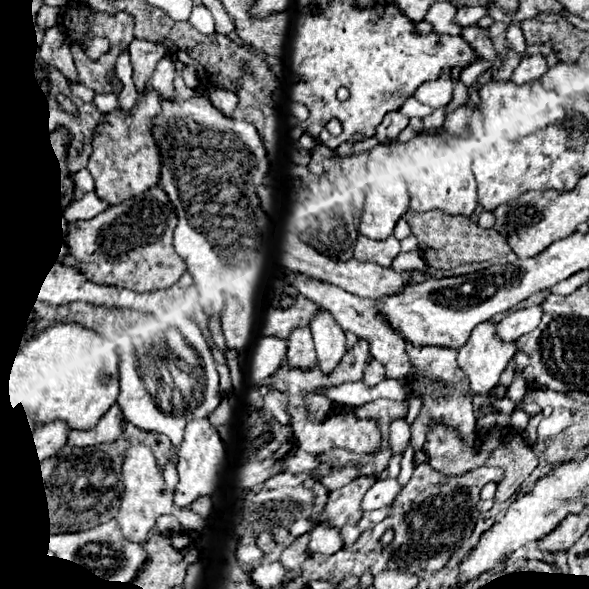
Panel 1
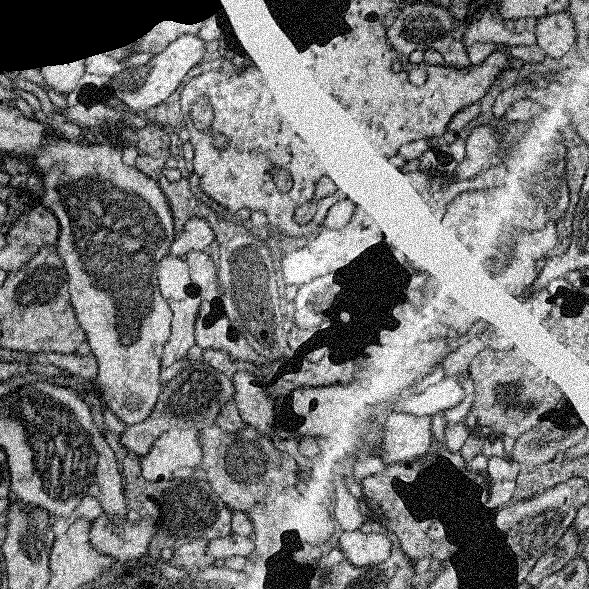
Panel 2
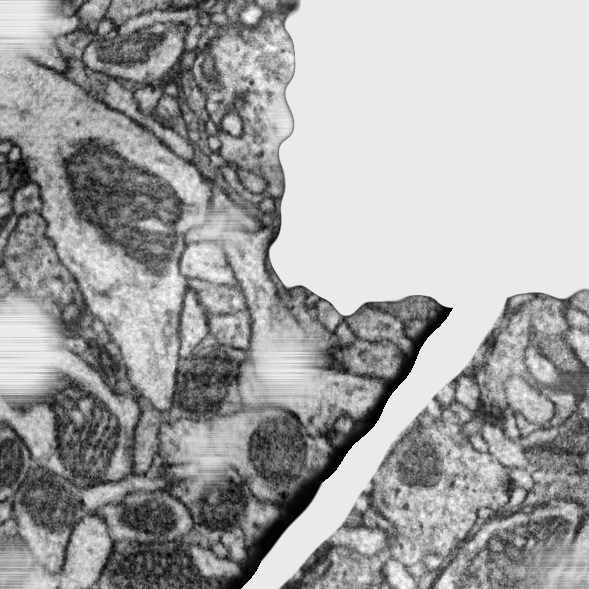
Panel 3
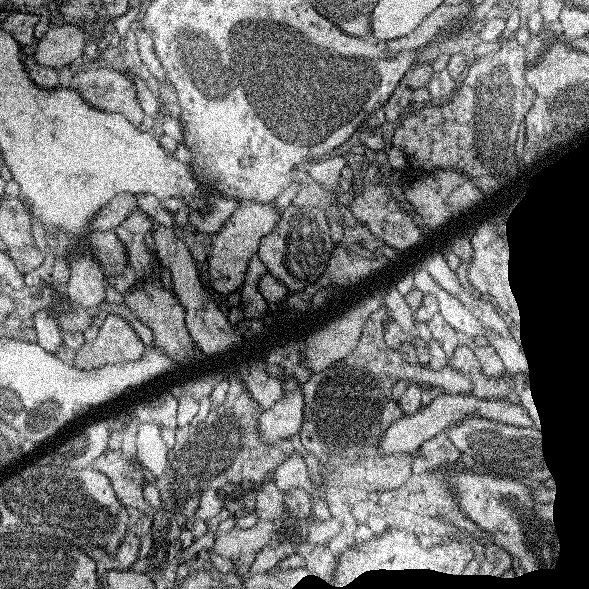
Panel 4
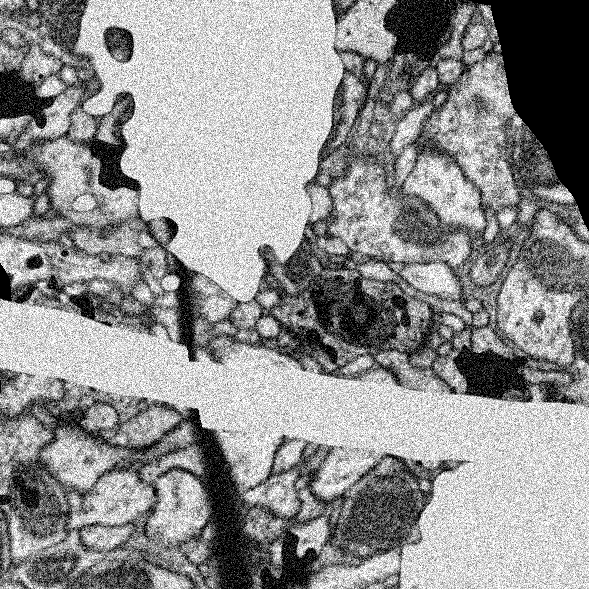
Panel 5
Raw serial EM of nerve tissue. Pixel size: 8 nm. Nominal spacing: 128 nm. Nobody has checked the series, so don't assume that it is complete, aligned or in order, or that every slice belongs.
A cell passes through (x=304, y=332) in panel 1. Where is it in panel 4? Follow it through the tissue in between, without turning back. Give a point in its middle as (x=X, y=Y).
(x=152, y=305)

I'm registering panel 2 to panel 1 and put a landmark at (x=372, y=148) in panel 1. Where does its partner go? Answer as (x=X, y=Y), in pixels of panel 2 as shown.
(x=327, y=217)

